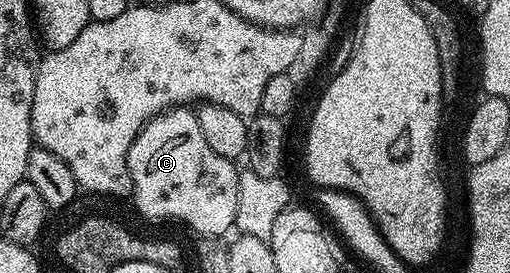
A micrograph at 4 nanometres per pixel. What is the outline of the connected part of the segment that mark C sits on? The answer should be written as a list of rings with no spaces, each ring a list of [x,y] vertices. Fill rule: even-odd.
[[[174,108],[164,114],[156,114],[135,136],[127,164],[133,181],[131,201],[145,218],[174,218],[190,226],[197,236],[222,236],[234,229],[237,221],[238,167],[230,159],[219,156],[207,144],[199,129],[196,113],[189,108]]]

